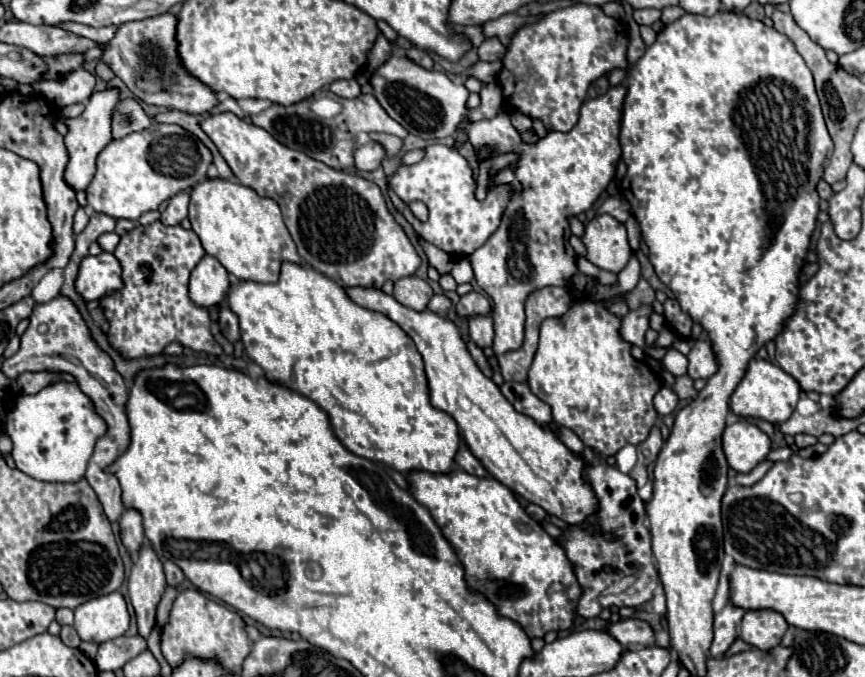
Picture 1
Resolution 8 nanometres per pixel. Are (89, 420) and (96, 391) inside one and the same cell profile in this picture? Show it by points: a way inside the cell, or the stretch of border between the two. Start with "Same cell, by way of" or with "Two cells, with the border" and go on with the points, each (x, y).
Two cells, with the border (75, 382), (79, 389), (89, 397), (97, 415), (103, 419), (107, 426), (105, 434), (100, 439), (97, 439), (95, 443), (85, 476)

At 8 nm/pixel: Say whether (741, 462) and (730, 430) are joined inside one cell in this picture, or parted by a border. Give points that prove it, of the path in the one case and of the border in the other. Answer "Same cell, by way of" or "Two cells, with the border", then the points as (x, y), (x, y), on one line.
Same cell, by way of (737, 464)

